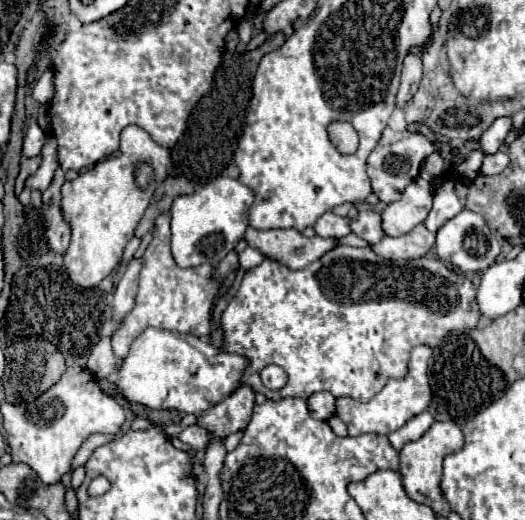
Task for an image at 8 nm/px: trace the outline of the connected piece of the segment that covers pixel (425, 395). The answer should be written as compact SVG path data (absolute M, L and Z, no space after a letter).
M421 345L415 347L411 351L411 361L409 361L409 373L403 379L391 379L387 381L387 385L383 387L383 391L379 391L371 401L363 403L363 401L355 401L353 397L339 397L335 401L335 415L347 425L349 435L357 437L363 433L383 433L389 435L397 429L401 429L411 417L419 415L421 411L427 409L429 401L431 401L431 389L429 389L429 381L427 381L427 361L431 357L431 349Z

